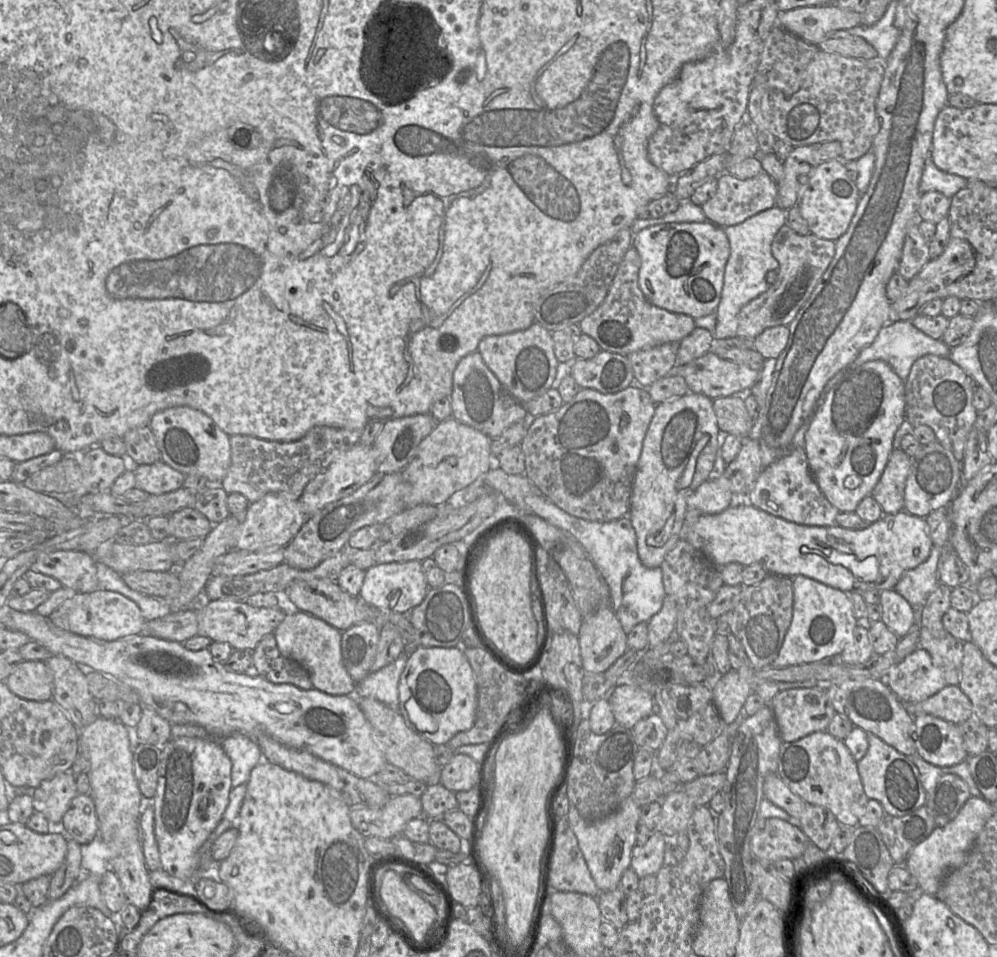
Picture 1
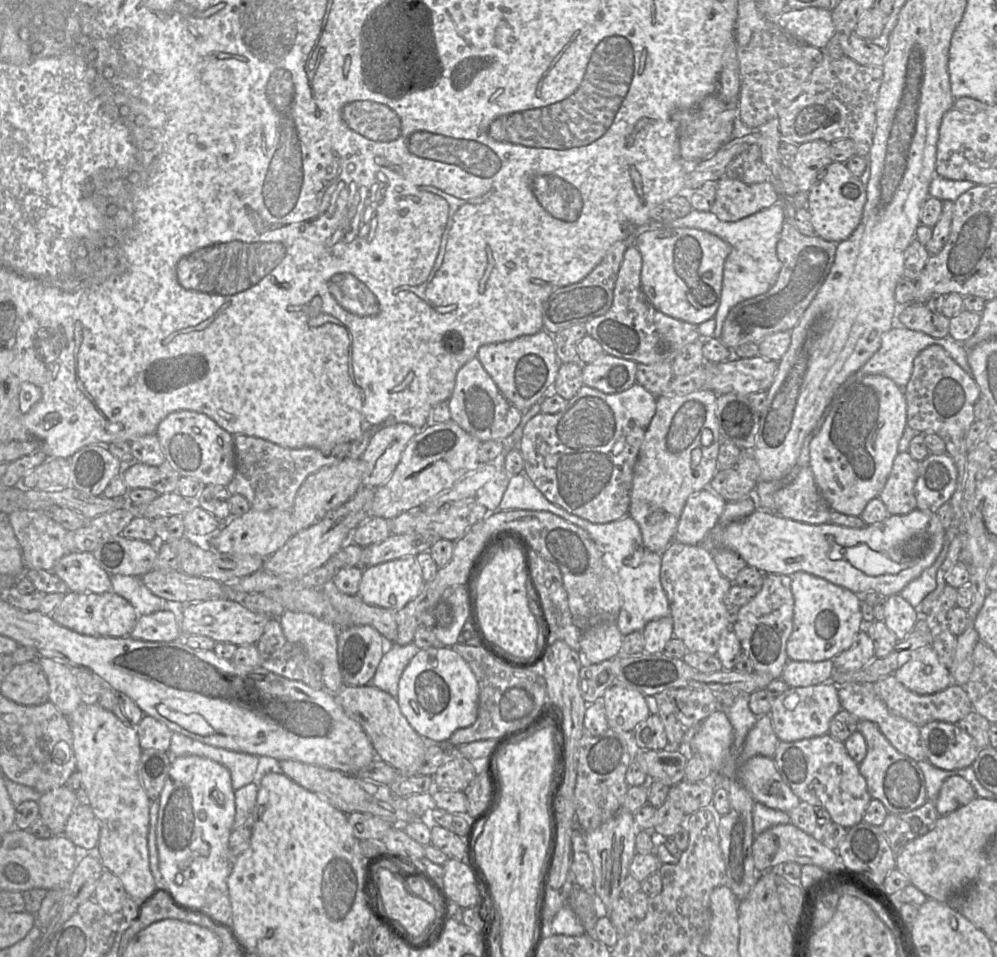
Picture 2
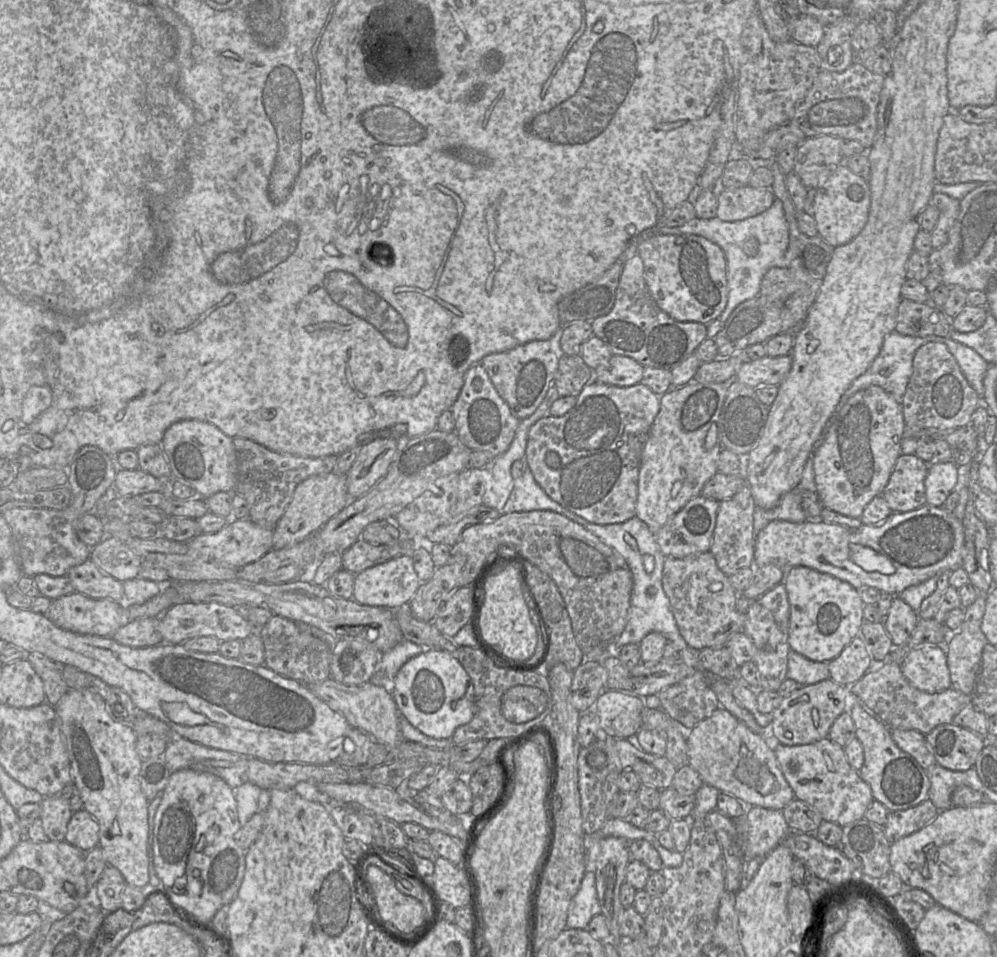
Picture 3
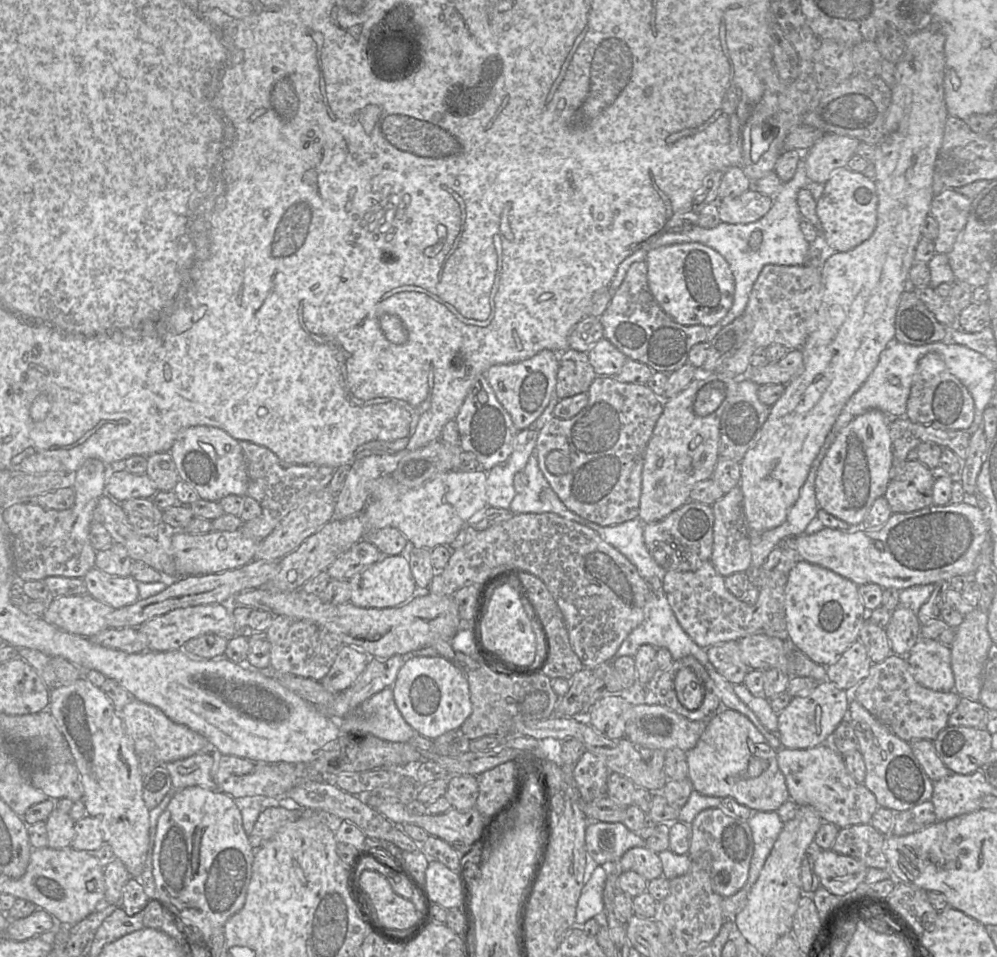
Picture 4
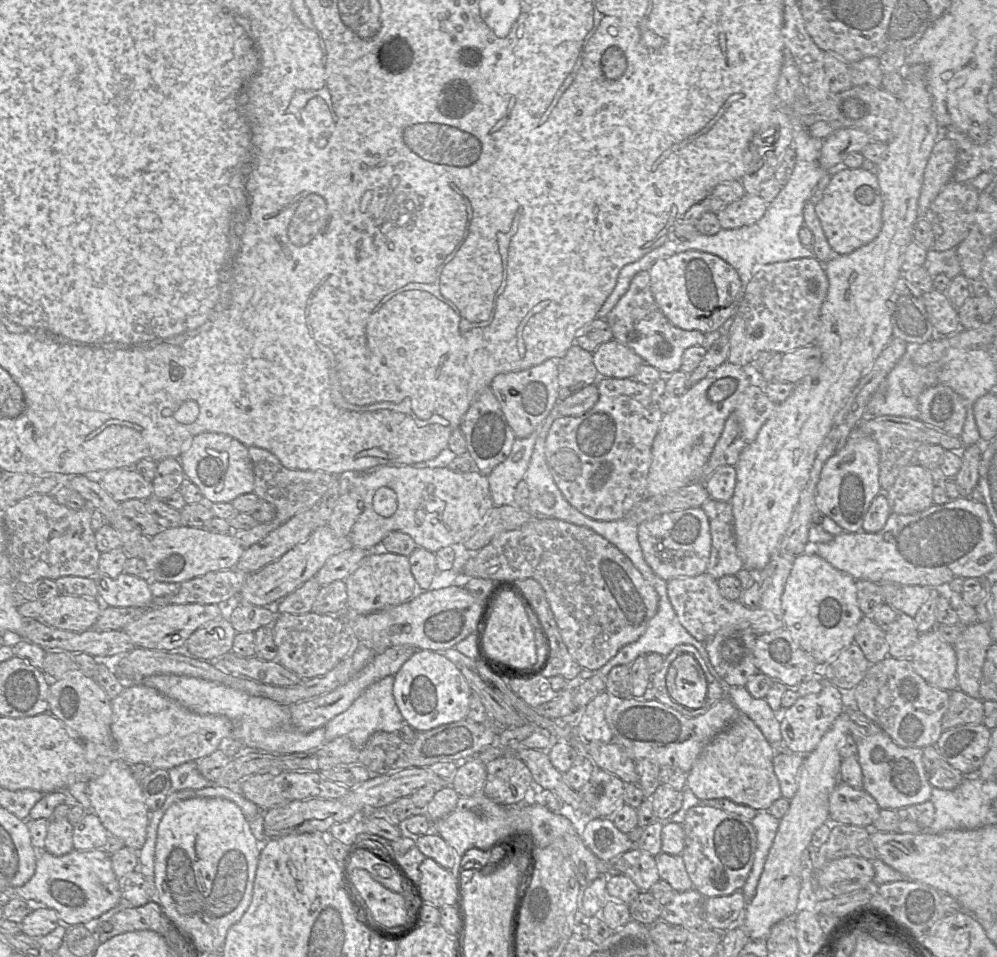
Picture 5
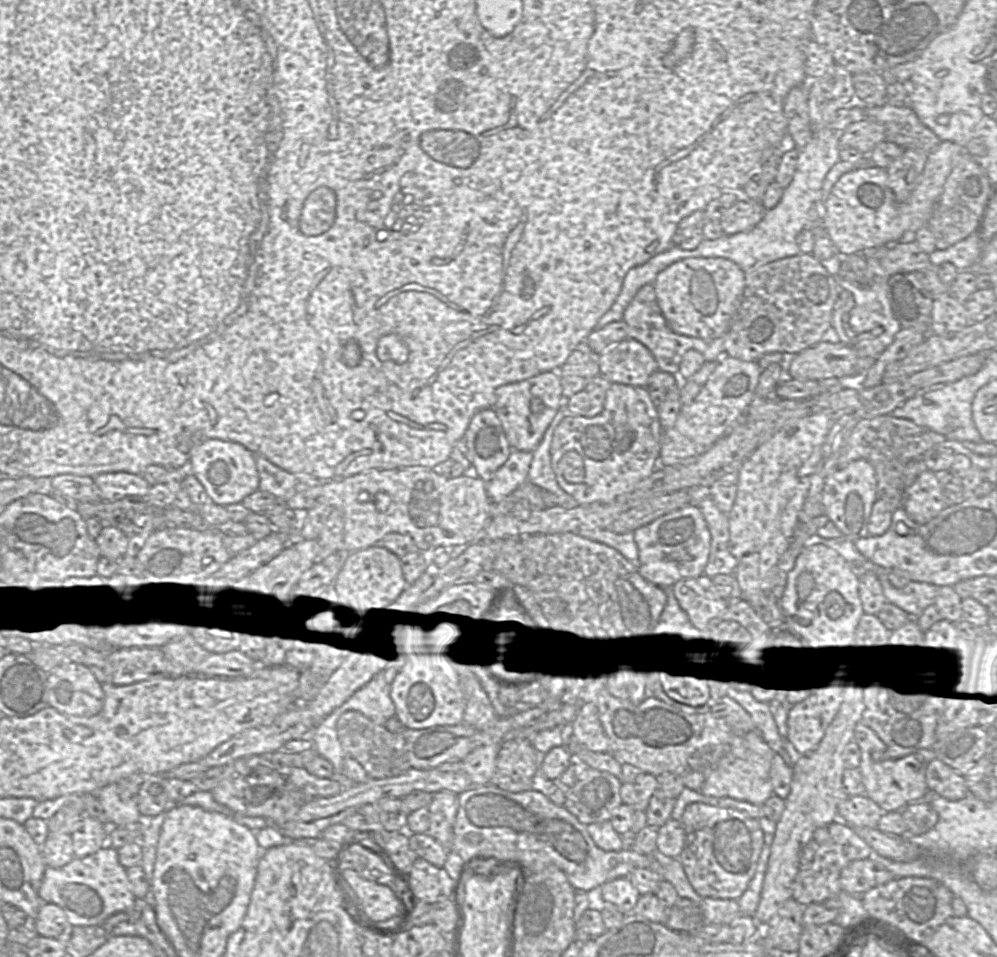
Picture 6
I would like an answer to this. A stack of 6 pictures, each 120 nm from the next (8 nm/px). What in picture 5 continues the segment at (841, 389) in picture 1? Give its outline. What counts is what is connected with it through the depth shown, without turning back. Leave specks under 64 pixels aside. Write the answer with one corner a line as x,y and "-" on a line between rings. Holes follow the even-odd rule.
855,428
846,444
823,465
816,486
816,509
834,520
845,532
862,531
864,517
870,504
881,493
879,464
878,443

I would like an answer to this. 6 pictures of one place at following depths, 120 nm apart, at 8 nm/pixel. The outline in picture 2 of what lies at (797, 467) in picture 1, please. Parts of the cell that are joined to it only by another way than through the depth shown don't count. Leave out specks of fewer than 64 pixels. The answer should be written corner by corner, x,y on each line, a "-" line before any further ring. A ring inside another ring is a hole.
810,466
801,468
795,478
773,494
775,513
787,519
809,523
824,524
830,520
831,509
822,496

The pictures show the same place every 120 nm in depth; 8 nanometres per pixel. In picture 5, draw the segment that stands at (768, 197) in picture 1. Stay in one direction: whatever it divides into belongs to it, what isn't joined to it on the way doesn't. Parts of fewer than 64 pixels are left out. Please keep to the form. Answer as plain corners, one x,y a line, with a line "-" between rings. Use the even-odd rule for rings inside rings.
745,193
742,198
727,205
717,213
723,229
735,229
756,223
768,208
759,194

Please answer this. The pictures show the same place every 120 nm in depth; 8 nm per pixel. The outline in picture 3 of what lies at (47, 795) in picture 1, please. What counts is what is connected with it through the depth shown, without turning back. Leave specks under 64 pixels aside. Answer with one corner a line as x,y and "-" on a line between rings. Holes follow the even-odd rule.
60,795
44,797
40,802
41,821
48,840
61,842
65,840
67,825
73,815
69,800

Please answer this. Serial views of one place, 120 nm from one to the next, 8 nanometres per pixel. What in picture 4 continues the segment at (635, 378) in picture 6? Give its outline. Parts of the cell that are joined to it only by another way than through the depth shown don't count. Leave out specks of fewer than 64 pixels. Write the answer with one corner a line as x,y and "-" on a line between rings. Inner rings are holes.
605,338
596,342
587,354
597,376
616,377
627,360
627,357

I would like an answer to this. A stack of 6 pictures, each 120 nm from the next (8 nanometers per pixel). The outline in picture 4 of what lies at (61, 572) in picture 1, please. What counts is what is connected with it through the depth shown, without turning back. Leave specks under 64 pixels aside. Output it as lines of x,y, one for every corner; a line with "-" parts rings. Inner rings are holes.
96,567
90,569
83,577
87,593
96,600
120,609
139,600
138,582
130,575
112,576

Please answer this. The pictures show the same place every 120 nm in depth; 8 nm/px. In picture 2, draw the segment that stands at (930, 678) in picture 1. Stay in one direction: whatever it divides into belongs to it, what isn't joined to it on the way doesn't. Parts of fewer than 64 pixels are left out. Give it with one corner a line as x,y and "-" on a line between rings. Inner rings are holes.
931,646
915,651
905,664
894,672
894,676
908,690
918,694
934,694
945,690
953,683
949,669
939,660

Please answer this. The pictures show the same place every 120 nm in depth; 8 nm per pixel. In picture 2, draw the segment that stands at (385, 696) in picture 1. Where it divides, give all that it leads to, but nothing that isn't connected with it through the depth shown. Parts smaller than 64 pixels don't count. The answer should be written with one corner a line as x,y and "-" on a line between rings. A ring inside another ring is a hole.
389,643
370,685
379,688
397,700
400,677
412,658
420,651
414,644
404,646

